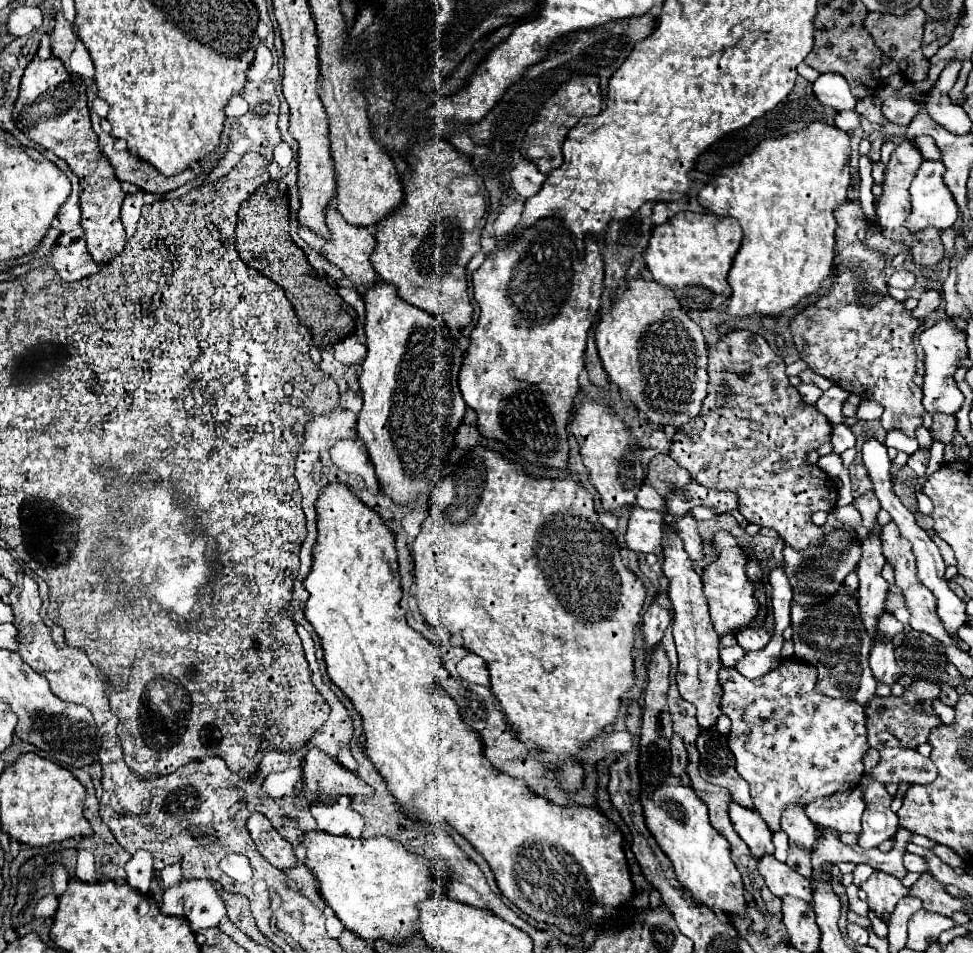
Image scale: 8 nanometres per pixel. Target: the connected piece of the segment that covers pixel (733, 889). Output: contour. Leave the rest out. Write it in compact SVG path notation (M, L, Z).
M667 777L655 791L641 791L641 805L649 831L673 863L675 877L685 891L689 891L699 905L723 911L725 915L745 917L747 899L741 873L729 857L727 839L711 827L707 805L695 795L695 791L683 785L681 779Z

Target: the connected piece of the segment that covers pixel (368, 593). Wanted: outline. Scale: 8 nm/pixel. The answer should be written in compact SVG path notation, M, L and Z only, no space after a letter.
M331 483L331 485L327 485L323 489L323 493L317 499L317 525L319 525L319 537L317 537L317 543L313 547L313 569L311 569L311 573L307 575L307 579L303 583L305 589L311 595L309 601L305 603L305 617L313 625L315 633L321 637L321 647L325 651L325 663L327 663L329 679L351 699L353 707L363 717L365 753L367 753L367 757L371 759L371 763L375 765L379 775L385 779L389 793L397 799L397 803L401 805L405 815L411 817L411 819L427 821L427 823L449 823L489 863L489 867L495 873L495 881L497 881L501 893L513 905L517 905L523 913L527 913L535 921L555 925L557 929L561 929L567 935L583 935L597 921L607 921L607 919L613 919L613 917L621 917L623 915L623 905L633 899L633 883L631 883L629 867L627 867L625 853L623 853L623 847L621 847L621 843L623 843L621 831L601 811L597 811L593 807L557 807L557 805L549 803L545 797L531 793L523 781L513 779L513 777L509 777L505 773L499 773L497 769L489 765L489 761L485 759L484 748L479 735L471 727L467 727L467 723L461 719L461 715L457 711L455 701L437 683L435 671L441 667L439 649L431 641L427 641L421 633L411 629L407 625L407 621L405 621L405 611L399 605L399 601L401 601L401 577L399 577L399 571L397 571L395 537L385 527L381 517L373 509L365 507L347 487L343 487L341 483Z

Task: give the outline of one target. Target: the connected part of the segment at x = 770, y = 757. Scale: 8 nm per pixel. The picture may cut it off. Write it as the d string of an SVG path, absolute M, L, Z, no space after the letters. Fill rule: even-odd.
M791 657L783 659L779 667L757 679L743 677L735 667L721 667L719 683L723 685L721 711L733 723L729 731L729 747L737 759L737 771L751 785L753 805L773 833L781 829L781 815L789 805L807 809L807 803L815 799L827 799L837 791L849 791L859 785L863 777L863 755L869 749L865 709L855 701L831 699L815 693L815 667Z

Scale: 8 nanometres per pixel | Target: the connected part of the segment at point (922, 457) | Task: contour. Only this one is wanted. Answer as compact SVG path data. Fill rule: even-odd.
M918 449L913 455L911 455L907 461L907 465L915 471L918 477L921 477L925 474L928 463L929 463L930 454L926 453L922 449Z

